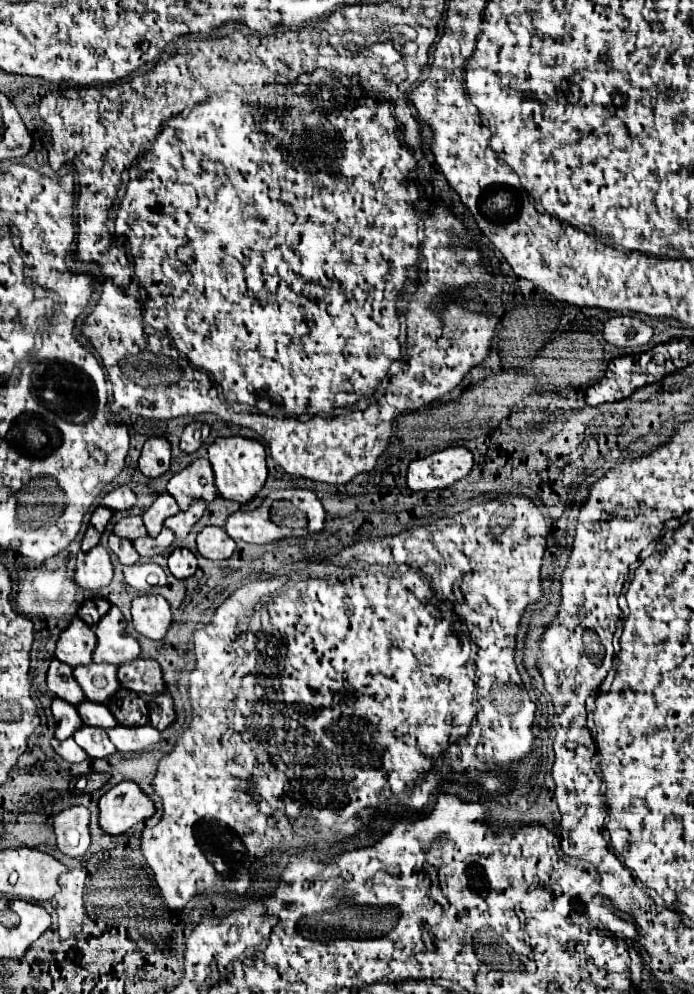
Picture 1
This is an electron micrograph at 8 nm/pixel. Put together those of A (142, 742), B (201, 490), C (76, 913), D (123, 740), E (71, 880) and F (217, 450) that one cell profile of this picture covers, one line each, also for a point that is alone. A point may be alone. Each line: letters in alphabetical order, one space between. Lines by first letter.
A D
B
C E
F

